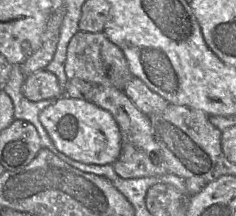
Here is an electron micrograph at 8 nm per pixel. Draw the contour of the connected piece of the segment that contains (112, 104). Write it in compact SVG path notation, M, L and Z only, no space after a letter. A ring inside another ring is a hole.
M96 86L93 103L112 114L121 132L121 153L112 164L116 174L123 179L161 176L168 173L162 151L156 143L149 117L145 115L121 90Z

